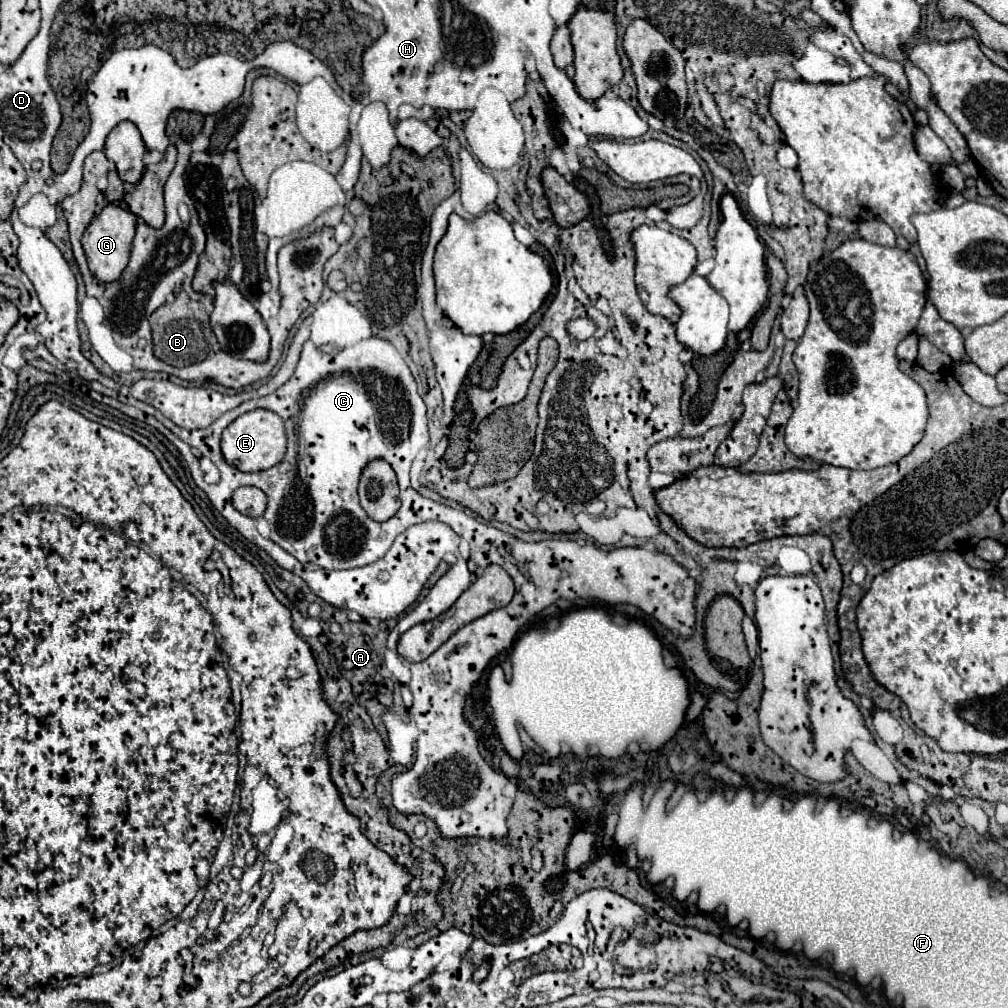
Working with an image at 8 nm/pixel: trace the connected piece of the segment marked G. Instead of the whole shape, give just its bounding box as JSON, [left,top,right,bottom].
[82,203,136,283]

